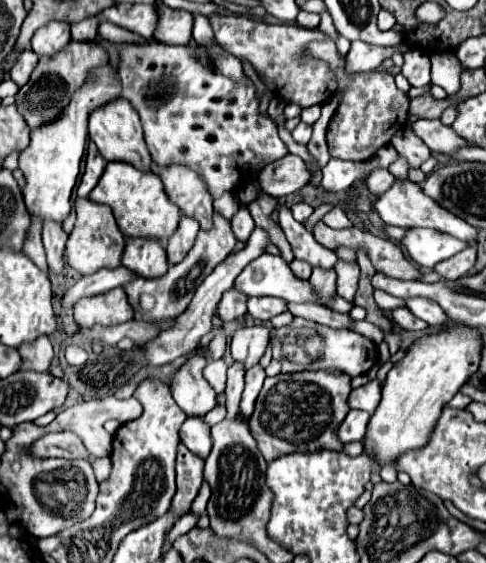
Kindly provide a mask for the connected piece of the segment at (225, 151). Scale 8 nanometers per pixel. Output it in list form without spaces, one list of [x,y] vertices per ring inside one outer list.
[[[158,41],[150,43],[120,43],[118,55],[118,79],[122,83],[122,97],[132,103],[132,107],[138,111],[144,127],[144,139],[150,149],[152,159],[158,165],[170,165],[170,163],[184,163],[198,171],[212,197],[220,197],[224,191],[236,191],[246,185],[250,179],[250,171],[260,161],[270,163],[280,157],[284,157],[286,145],[278,137],[278,129],[272,123],[268,115],[258,113],[258,101],[256,101],[256,87],[252,81],[248,83],[234,83],[232,79],[224,77],[222,73],[206,69],[202,63],[194,61],[194,55],[186,47],[178,45],[162,45]]]

